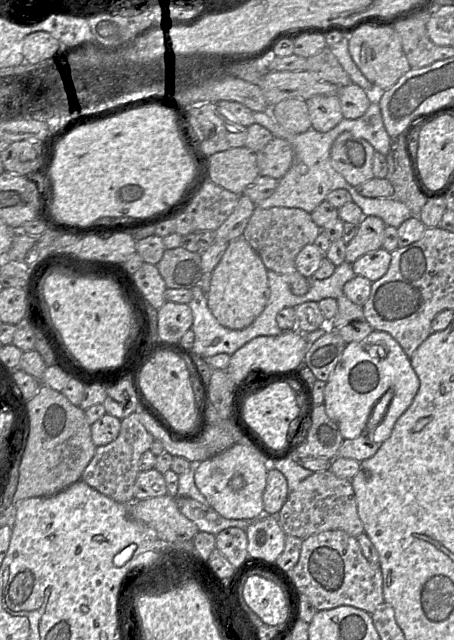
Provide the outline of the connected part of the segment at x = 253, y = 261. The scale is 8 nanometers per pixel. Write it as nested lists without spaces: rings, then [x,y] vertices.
[[[242,236],[228,243],[221,260],[212,271],[211,286],[207,293],[208,307],[222,326],[241,330],[260,315],[270,296],[267,271],[258,253]]]

